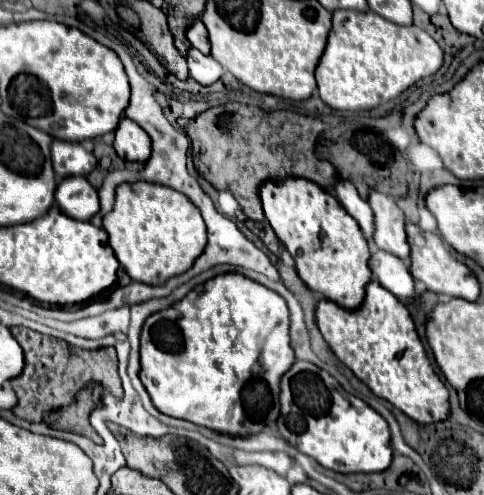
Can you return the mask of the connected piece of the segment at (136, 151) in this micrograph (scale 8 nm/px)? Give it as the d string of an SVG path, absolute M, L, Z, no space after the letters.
M122 118L114 130L114 136L114 150L120 158L138 162L148 160L150 138L148 134L144 134L144 130L140 130L140 126L136 126L136 122L132 122L130 118Z

